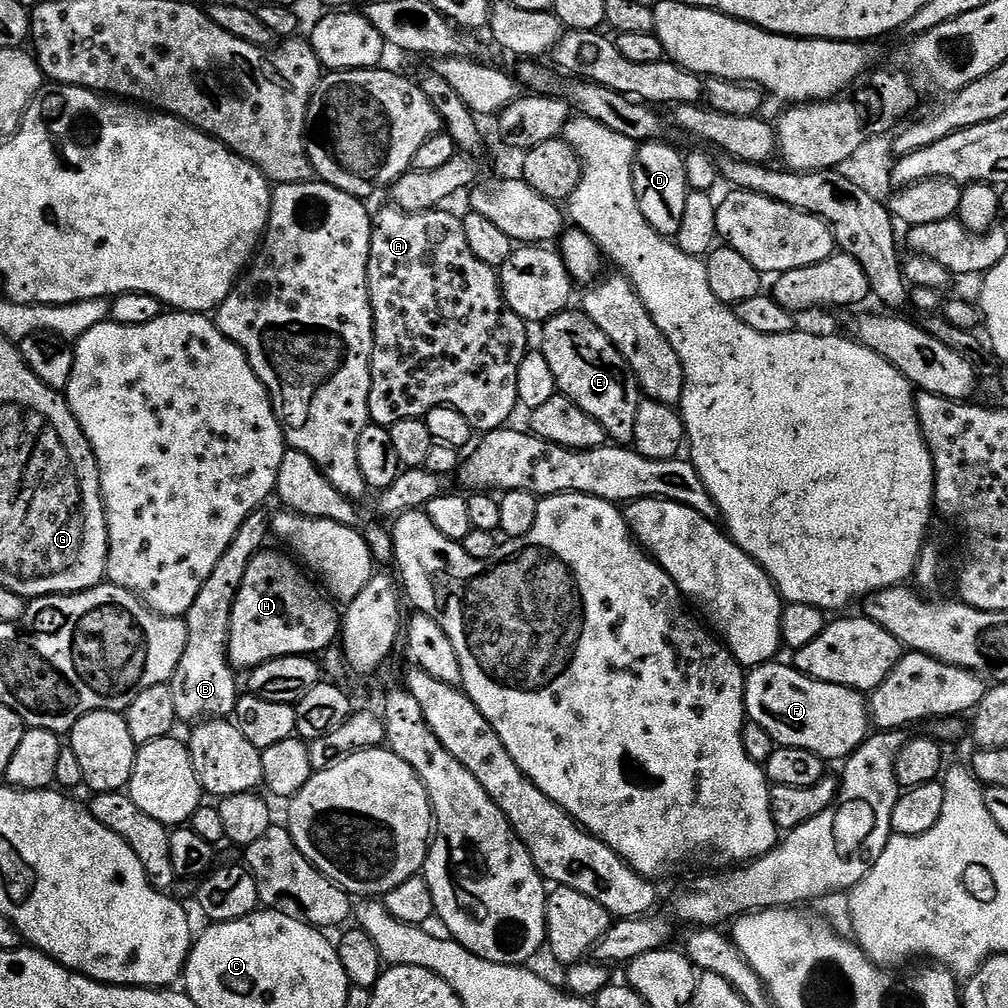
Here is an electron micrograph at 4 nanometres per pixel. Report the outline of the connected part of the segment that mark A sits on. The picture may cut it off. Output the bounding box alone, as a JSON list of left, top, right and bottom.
[368,206,530,434]

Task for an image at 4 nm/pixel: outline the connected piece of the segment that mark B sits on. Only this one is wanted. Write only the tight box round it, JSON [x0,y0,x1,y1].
[170,506,272,722]

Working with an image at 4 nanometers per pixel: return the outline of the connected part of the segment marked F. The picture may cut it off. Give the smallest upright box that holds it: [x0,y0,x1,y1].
[744,662,870,762]

